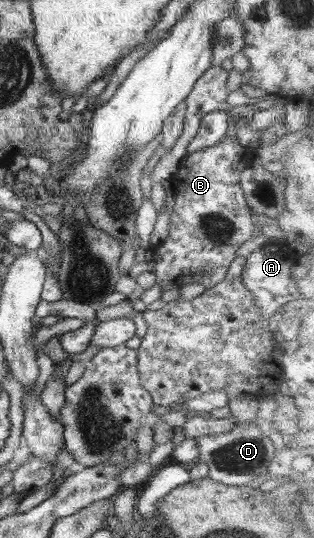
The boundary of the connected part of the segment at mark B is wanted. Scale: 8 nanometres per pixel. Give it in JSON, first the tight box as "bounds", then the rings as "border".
{"bounds":[151,135,258,290],"border":[[[226,135],[213,146],[186,152],[183,165],[170,178],[176,200],[169,241],[151,248],[157,252],[153,273],[165,290],[187,283],[202,283],[206,289],[217,285],[227,275],[235,251],[258,233],[240,184],[241,172],[254,163],[253,150]]]}

